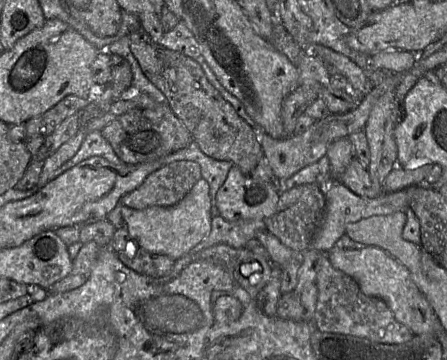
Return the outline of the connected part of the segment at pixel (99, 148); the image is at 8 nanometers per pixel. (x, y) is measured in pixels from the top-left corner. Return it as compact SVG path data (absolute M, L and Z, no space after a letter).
M92 131L87 134L77 153L50 175L50 181L90 157L102 157L116 165L125 164L117 157L109 142L102 136L101 131Z

